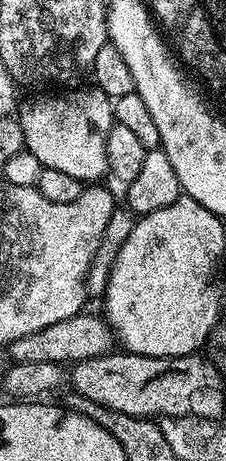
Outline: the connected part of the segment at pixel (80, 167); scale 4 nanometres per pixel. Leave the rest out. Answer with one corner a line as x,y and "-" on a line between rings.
72,87
60,91
57,97
32,97
21,104
18,109
18,120
24,136
24,149
35,155
45,169
63,171
74,175
81,183
100,183
109,176
108,156
106,155
106,135
114,124
114,101
95,87

